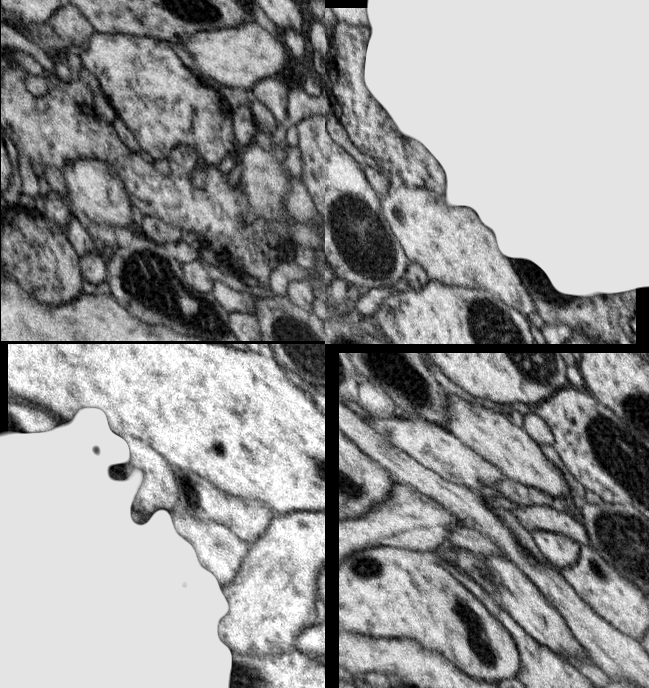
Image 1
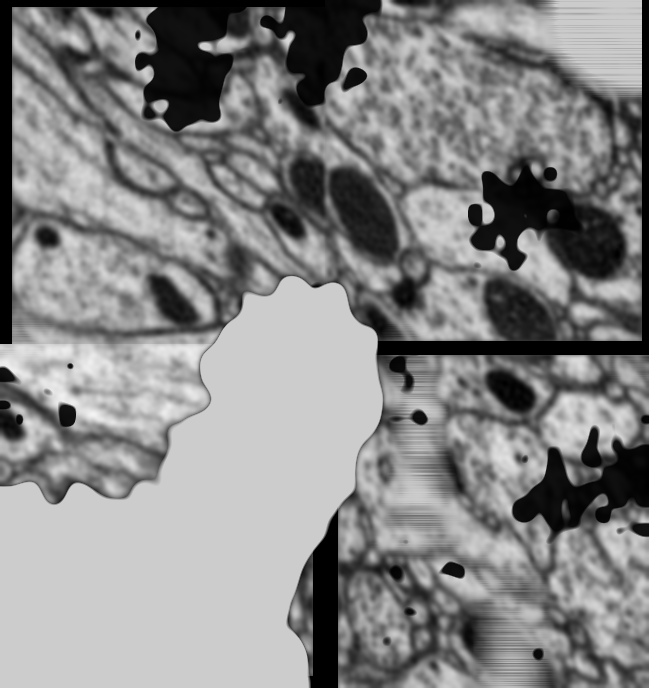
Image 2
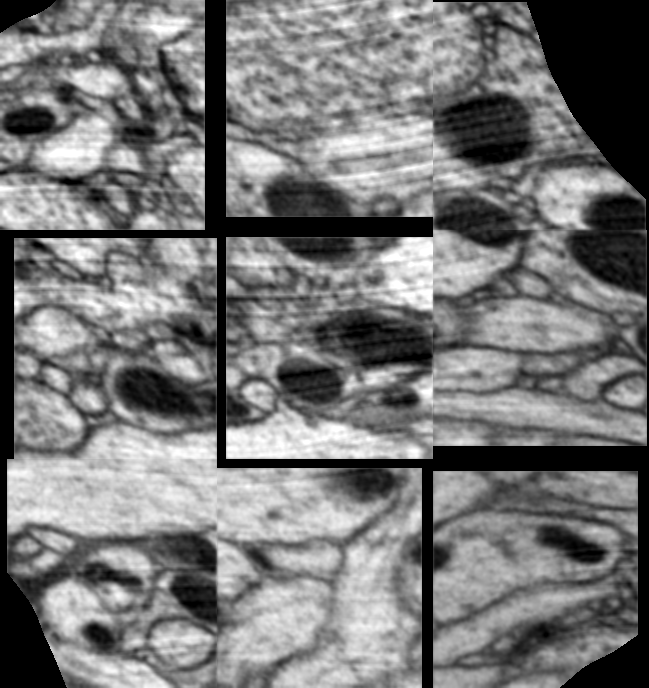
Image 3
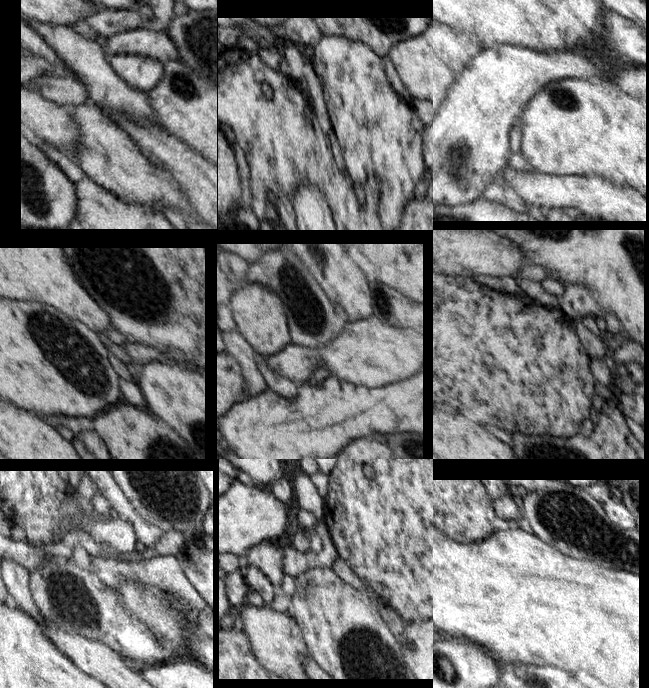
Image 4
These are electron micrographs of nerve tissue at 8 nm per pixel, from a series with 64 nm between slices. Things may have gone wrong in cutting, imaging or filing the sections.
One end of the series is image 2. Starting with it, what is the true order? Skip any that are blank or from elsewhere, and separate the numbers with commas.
2, 4, 1, 3

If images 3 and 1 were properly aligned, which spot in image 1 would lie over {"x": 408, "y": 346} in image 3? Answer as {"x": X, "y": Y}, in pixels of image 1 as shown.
{"x": 412, "y": 388}

